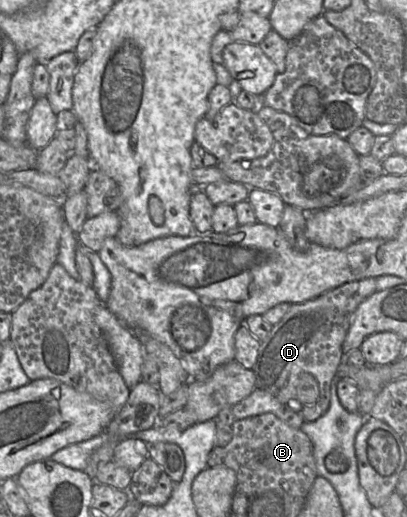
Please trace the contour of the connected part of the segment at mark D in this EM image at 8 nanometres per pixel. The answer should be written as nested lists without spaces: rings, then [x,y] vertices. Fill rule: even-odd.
[[[368,277],[344,283],[305,302],[291,304],[288,312],[261,341],[258,359],[252,368],[256,388],[266,390],[289,407],[295,402],[298,407],[292,405],[290,409],[301,411],[306,422],[324,415],[330,406],[332,381],[345,361],[342,345],[351,319],[358,306],[376,291],[376,278]],[[302,373],[311,374],[319,384],[320,397],[314,405],[298,402],[297,378]]]

